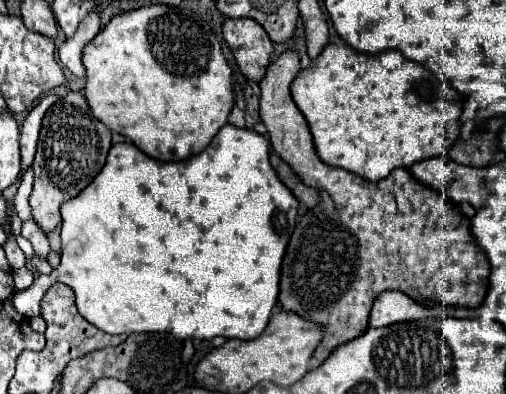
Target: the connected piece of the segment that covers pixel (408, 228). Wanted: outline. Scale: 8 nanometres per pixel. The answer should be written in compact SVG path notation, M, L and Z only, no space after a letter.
M286 49L276 61L266 67L266 75L260 81L260 117L268 127L274 151L284 161L288 161L288 165L292 165L292 169L302 177L306 185L326 191L334 203L334 209L322 209L320 205L320 209L312 208L298 219L296 229L290 237L288 255L284 257L280 279L278 301L282 303L282 307L286 311L300 313L300 317L308 317L310 321L316 319L318 323L326 325L326 337L316 349L314 357L318 361L326 361L336 347L360 337L366 331L366 319L370 315L374 299L390 289L406 293L424 307L480 307L488 291L490 265L484 251L476 245L470 233L470 223L464 223L460 211L454 211L454 207L440 191L424 185L404 167L396 169L396 173L390 173L386 179L368 181L346 169L326 165L316 153L306 117L290 97L290 85L296 79L298 71L300 57L296 49Z

